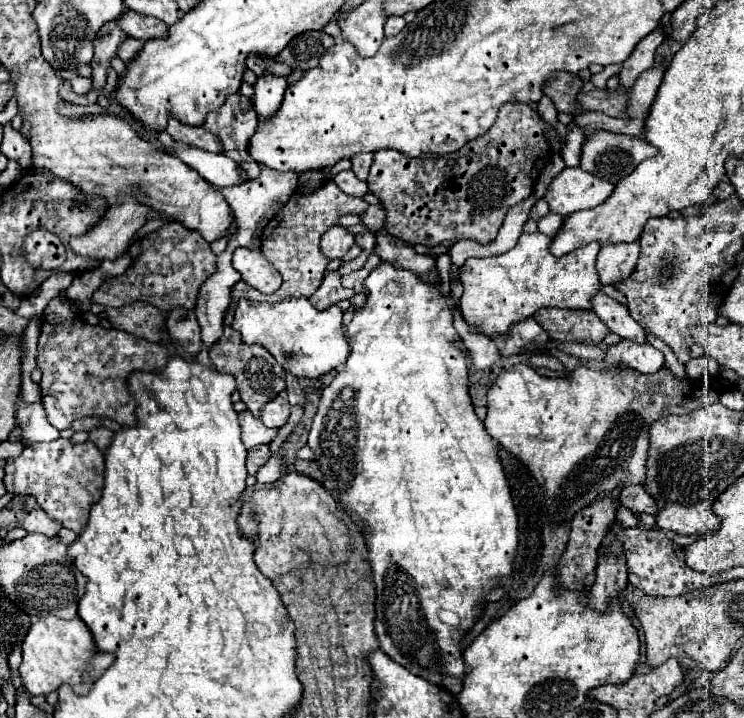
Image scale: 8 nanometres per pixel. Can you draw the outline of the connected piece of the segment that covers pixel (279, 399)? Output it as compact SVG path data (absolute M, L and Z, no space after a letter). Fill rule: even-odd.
M280 392L274 400L264 404L264 408L260 412L260 420L268 428L282 428L288 420L288 410L290 410L290 404L286 398L286 392Z

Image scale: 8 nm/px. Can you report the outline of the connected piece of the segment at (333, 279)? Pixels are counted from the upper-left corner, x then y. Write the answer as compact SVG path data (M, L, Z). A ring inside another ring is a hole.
M332 270L332 272L328 272L328 274L324 276L320 288L318 288L308 300L310 300L312 306L324 310L324 308L328 308L328 306L332 306L332 304L338 304L338 302L344 300L344 298L352 298L354 294L356 294L354 290L348 290L348 288L344 288L344 286L340 284L340 274L338 274L336 270Z

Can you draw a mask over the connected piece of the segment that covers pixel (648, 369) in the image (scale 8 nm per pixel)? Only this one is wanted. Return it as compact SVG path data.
M622 340L606 350L608 364L626 364L642 374L654 374L664 366L664 354L652 344L634 344L632 340Z

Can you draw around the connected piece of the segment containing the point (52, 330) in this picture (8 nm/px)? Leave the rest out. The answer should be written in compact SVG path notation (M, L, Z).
M60 294L44 310L36 358L42 370L40 388L48 422L58 430L66 430L74 420L86 416L106 416L118 424L136 424L136 404L128 394L126 378L132 370L164 368L168 350L122 330L90 326L70 300Z

